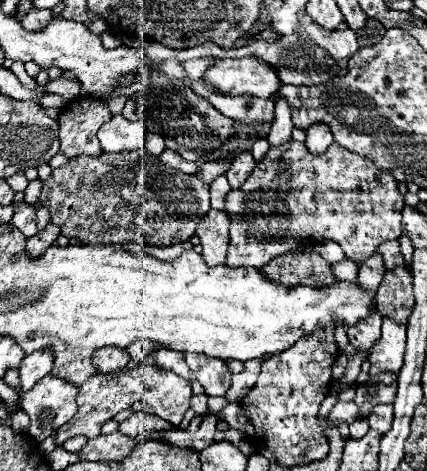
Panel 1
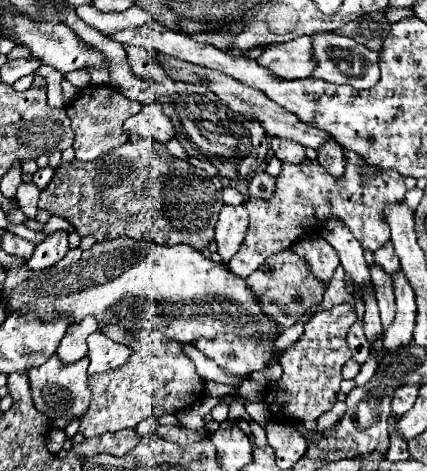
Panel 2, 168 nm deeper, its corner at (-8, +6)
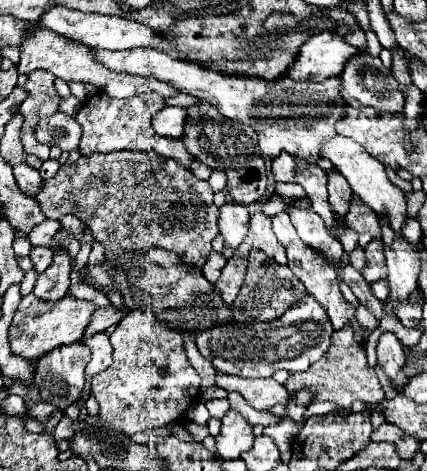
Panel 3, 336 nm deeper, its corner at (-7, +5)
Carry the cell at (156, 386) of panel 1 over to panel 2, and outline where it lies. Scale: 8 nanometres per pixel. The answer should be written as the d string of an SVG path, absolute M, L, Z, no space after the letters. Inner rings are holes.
M134 332L134 338L132 356L126 366L88 376L92 402L88 412L80 416L80 432L86 438L122 428L136 428L136 424L148 416L174 414L192 406L204 392L204 380L184 356L182 344L168 340L160 332ZM126 392L132 392L132 396L126 396Z

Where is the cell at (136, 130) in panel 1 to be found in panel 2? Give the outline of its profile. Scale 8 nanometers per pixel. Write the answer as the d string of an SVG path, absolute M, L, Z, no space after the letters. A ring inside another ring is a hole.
M160 104L142 106L138 114L130 116L124 122L124 132L128 138L154 138L158 142L166 142L174 136L172 122L162 114Z

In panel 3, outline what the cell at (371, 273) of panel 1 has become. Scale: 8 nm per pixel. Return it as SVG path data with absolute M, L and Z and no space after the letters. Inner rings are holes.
M383 333L377 343L377 365L387 375L391 387L401 393L403 387L409 383L409 377L403 373L405 353L401 341L393 333Z

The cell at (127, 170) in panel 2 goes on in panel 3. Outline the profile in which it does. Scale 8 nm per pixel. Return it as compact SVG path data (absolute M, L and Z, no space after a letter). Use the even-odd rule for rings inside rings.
M145 151L93 153L81 155L75 163L63 163L55 177L43 181L43 187L35 195L35 201L41 205L47 219L61 219L63 215L79 217L89 227L93 237L105 247L105 257L109 261L119 259L123 253L161 247L175 253L181 261L203 269L211 253L211 241L219 235L219 209L213 203L213 191L209 183L197 179L177 161L159 161L157 157L153 157L153 153Z

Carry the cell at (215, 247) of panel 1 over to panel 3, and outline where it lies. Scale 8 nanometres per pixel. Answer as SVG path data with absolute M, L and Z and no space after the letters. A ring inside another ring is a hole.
M225 203L219 215L219 229L221 235L225 237L225 243L233 249L237 249L237 245L245 239L247 229L249 229L249 209L245 205L239 203Z

